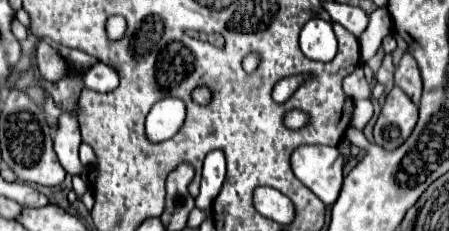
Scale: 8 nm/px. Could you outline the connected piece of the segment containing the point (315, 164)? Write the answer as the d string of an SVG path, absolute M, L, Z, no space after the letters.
M302 145L292 153L292 169L298 169L298 179L324 203L324 205L334 205L340 189L342 189L342 157L338 149L331 146Z

